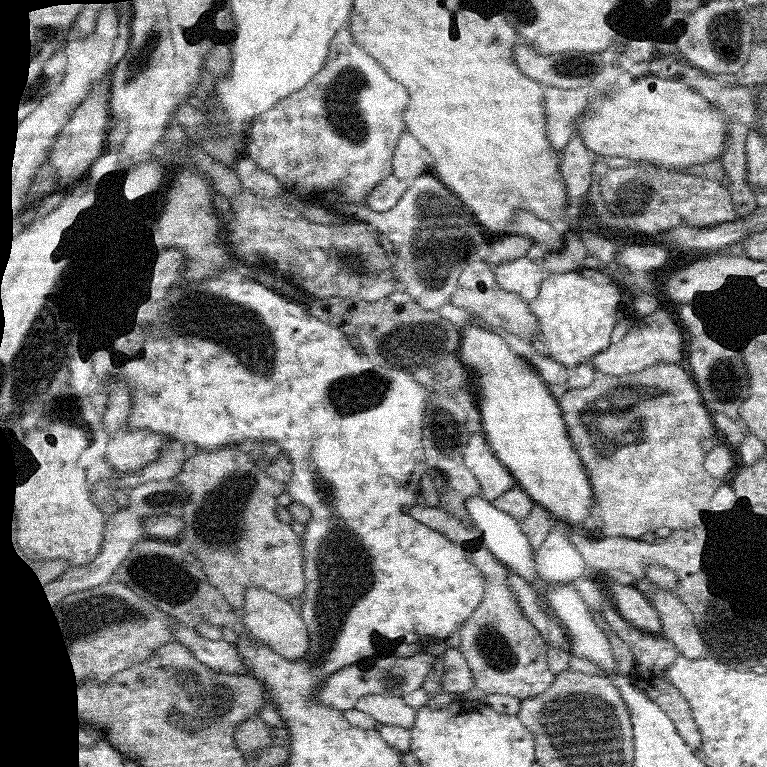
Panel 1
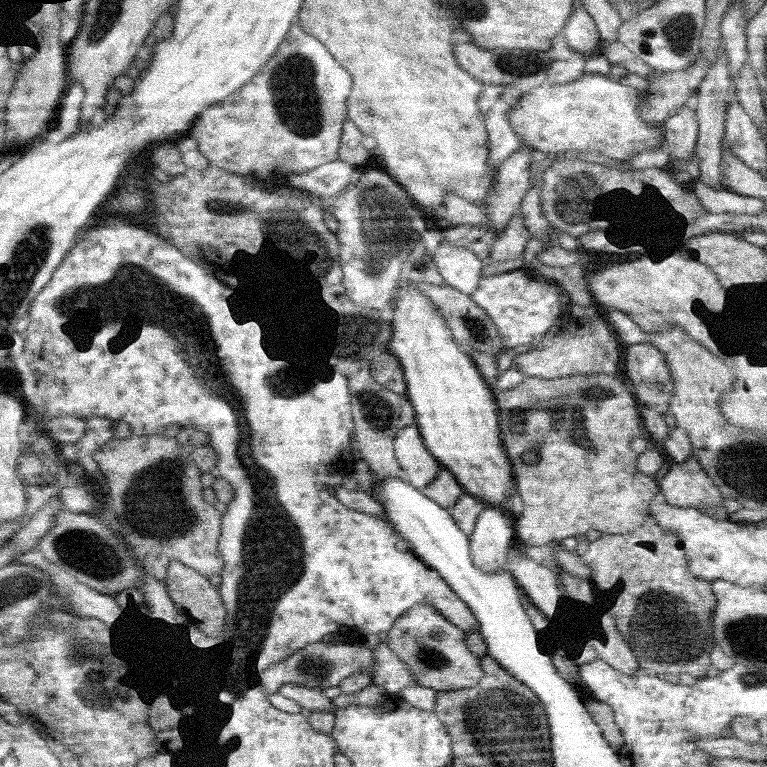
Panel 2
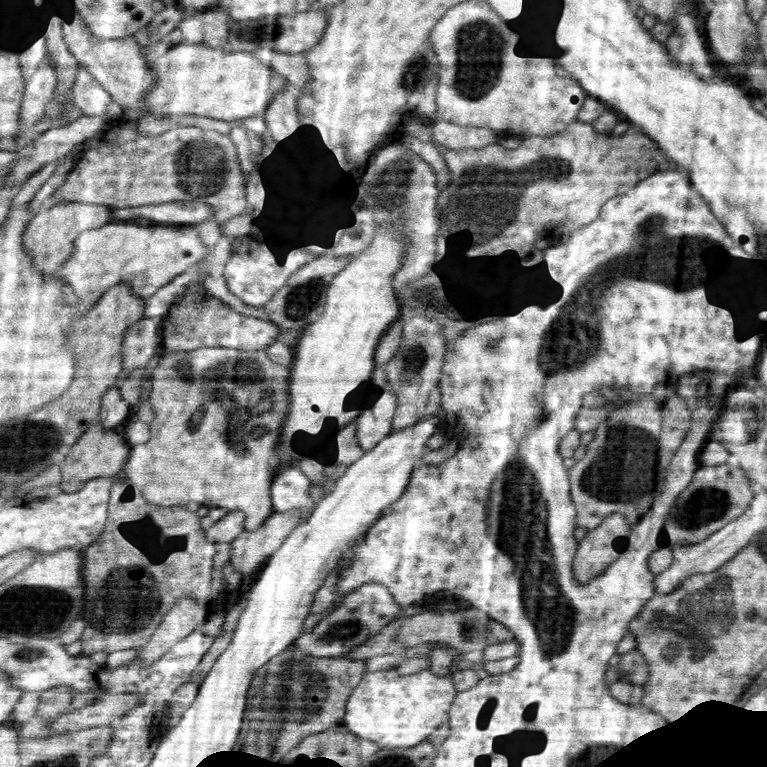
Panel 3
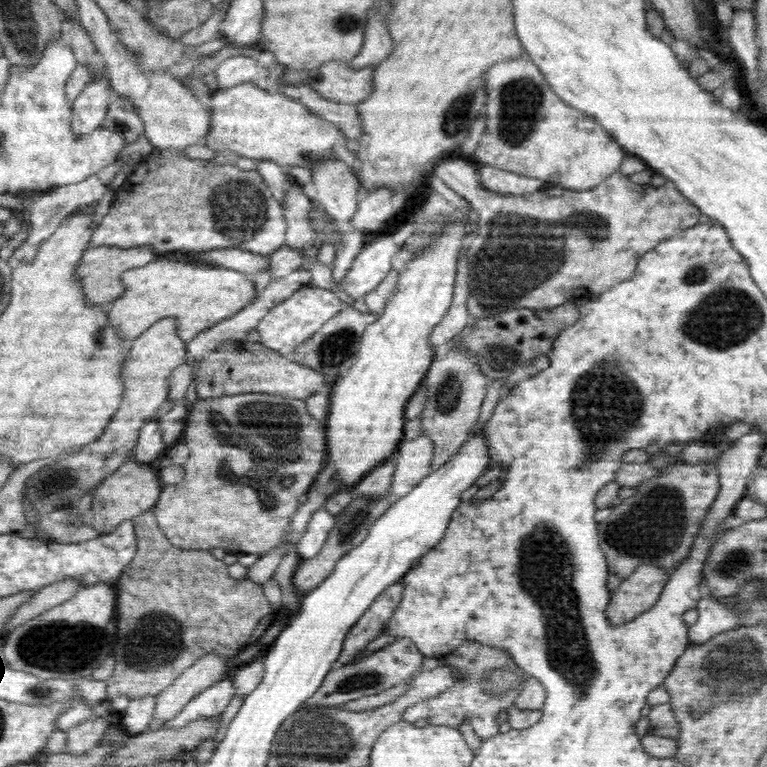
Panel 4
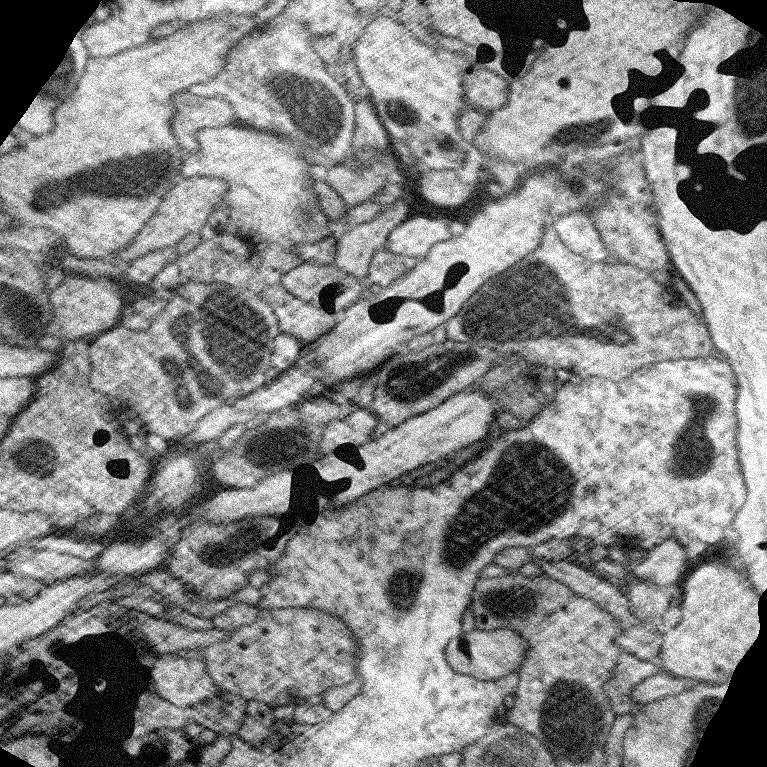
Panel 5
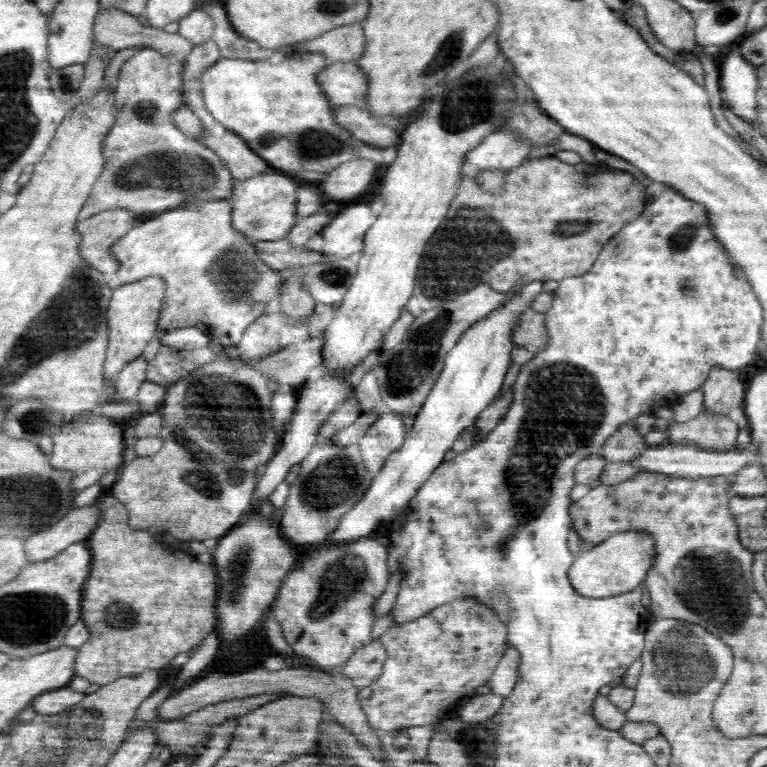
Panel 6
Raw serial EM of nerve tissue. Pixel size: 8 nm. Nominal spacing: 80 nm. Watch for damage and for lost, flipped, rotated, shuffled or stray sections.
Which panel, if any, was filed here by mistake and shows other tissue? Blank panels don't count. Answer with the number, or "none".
none

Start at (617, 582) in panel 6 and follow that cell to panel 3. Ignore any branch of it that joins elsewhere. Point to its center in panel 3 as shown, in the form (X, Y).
(604, 544)

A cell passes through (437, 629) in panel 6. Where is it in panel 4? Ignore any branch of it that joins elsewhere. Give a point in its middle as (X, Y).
(466, 700)

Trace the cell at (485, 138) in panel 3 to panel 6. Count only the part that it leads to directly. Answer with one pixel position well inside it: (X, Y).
(500, 151)

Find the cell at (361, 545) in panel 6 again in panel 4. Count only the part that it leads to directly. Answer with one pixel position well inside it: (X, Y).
(369, 626)

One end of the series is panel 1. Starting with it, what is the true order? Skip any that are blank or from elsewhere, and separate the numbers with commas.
1, 2, 3, 4, 5, 6

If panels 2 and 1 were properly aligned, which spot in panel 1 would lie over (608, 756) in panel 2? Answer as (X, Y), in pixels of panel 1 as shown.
(688, 753)

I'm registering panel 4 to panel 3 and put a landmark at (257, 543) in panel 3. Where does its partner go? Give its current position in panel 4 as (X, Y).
(284, 590)

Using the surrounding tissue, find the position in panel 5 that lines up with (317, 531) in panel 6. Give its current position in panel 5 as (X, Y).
(254, 481)

